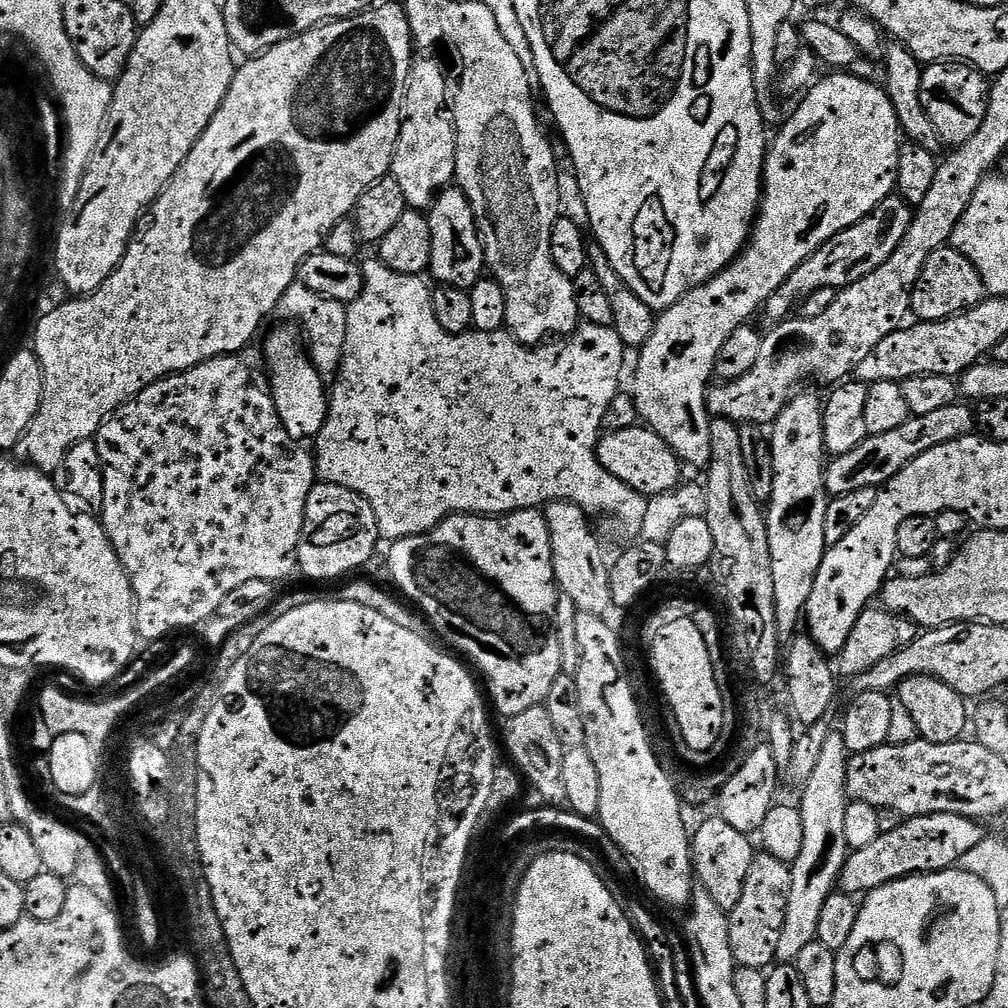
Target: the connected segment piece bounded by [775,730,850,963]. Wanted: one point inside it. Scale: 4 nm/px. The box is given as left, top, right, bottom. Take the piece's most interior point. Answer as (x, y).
(815, 873)

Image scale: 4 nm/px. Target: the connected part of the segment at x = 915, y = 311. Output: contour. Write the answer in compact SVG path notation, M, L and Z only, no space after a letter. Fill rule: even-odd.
M945 246L934 250L921 268L920 277L913 287L911 315L917 321L950 319L986 299L984 282L974 262L961 254L960 249Z

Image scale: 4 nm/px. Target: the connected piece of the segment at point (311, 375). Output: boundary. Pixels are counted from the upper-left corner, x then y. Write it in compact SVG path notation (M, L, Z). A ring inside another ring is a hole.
M295 327L276 328L262 343L262 355L266 365L266 373L272 379L270 395L278 410L278 418L282 418L282 426L296 440L304 442L315 438L320 433L328 417L329 389L325 377L313 364L311 355L306 351L305 341Z

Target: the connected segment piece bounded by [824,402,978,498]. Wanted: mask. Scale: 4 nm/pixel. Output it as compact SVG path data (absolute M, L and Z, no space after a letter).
M957 402L950 406L942 406L930 414L909 415L908 420L902 422L902 426L869 434L860 445L854 447L854 450L829 459L824 470L824 482L829 497L844 495L862 487L879 489L914 458L926 454L926 450L934 450L934 446L942 446L946 442L973 435L978 428L978 416L977 413L976 416L972 413L971 407L973 408L971 403Z

